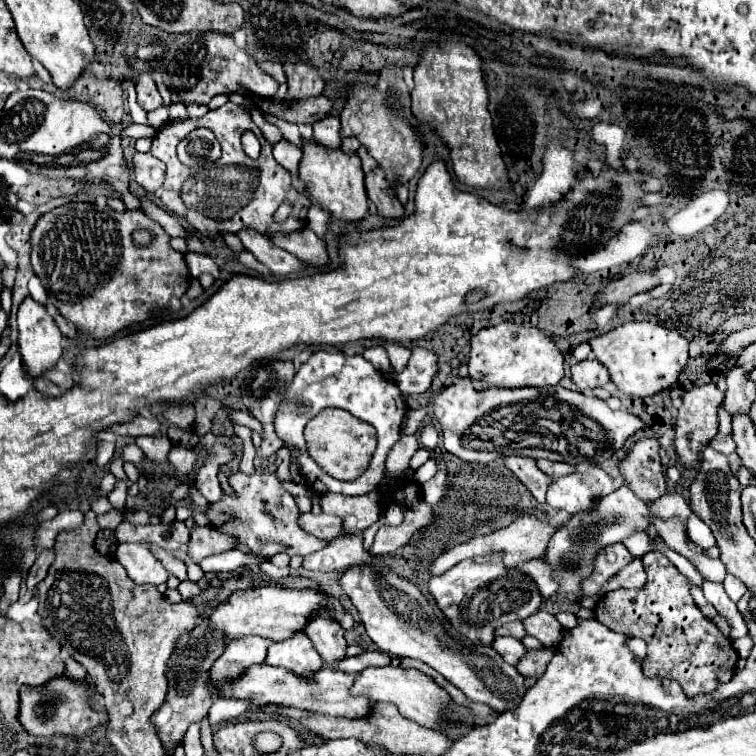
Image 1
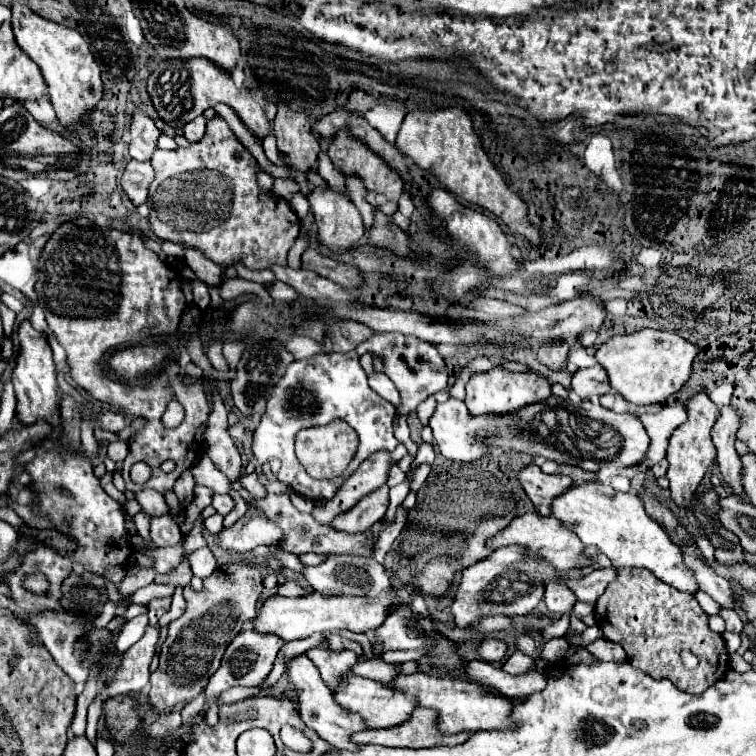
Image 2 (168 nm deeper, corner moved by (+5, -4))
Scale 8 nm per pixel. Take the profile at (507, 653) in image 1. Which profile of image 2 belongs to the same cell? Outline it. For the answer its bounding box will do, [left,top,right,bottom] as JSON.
[502,651,534,675]

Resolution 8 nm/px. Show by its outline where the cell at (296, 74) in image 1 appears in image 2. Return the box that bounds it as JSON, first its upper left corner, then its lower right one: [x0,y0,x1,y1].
[272,103,318,173]

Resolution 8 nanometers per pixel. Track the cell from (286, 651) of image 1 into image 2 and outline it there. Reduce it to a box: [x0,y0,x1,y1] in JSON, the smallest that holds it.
[288,655,368,751]

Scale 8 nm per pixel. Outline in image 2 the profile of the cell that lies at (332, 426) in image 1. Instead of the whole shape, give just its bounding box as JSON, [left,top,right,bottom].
[296,421,358,479]

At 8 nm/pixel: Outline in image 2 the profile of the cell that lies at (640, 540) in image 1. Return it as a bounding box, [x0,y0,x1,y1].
[552,481,700,593]

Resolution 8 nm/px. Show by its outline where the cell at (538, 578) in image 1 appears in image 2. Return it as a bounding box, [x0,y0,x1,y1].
[544,581,576,615]

